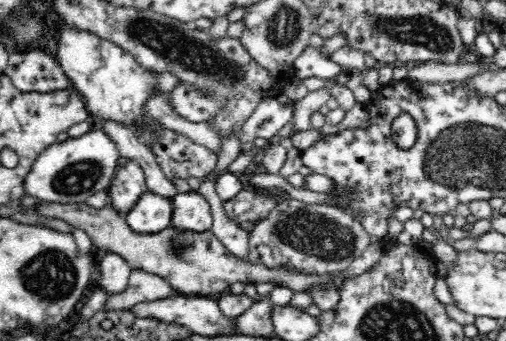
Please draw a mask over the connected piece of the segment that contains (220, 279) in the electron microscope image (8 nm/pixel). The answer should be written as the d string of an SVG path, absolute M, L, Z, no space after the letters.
M48 203L36 210L25 210L40 214L47 218L62 219L73 227L82 228L90 236L92 243L99 248L105 248L108 253L116 254L129 264L132 270L137 269L152 275L160 276L173 290L185 295L208 295L211 297L229 291L230 285L237 281L250 284L250 280L258 285L260 282L272 282L274 285L286 286L295 293L306 292L308 288L324 282L339 282L344 284L344 277L327 275L326 277L308 277L300 273L290 272L286 269L266 269L260 264L240 261L236 259L211 232L193 232L181 228L168 226L160 232L141 234L135 232L127 224L127 220L120 217L112 208L96 209L85 203L60 204Z

